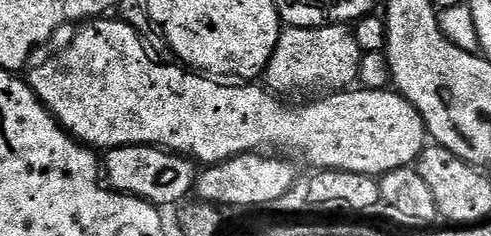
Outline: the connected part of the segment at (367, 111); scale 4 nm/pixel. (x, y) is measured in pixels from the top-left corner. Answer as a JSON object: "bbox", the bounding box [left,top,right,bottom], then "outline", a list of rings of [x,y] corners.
{"bbox":[28,18,428,178],"outline":[[[95,18],[89,22],[83,23],[77,29],[78,33],[74,36],[74,41],[63,50],[59,56],[54,56],[51,60],[43,62],[39,68],[31,67],[29,69],[28,83],[30,89],[38,95],[38,101],[54,115],[55,120],[66,129],[69,135],[73,136],[80,144],[85,144],[91,150],[109,150],[112,148],[127,148],[143,144],[149,148],[165,148],[168,152],[173,152],[180,156],[185,156],[191,161],[197,162],[202,166],[211,164],[222,164],[225,160],[231,160],[237,156],[249,156],[258,154],[265,150],[270,154],[285,154],[287,157],[295,158],[299,156],[302,160],[307,160],[311,164],[311,169],[325,170],[328,172],[351,172],[352,174],[364,174],[381,178],[385,172],[409,168],[422,155],[422,149],[427,147],[428,133],[426,123],[420,118],[416,106],[412,106],[410,101],[405,100],[400,93],[393,90],[385,92],[382,88],[362,88],[359,92],[355,90],[338,90],[333,94],[326,94],[323,100],[318,100],[315,104],[306,104],[303,108],[285,108],[281,104],[277,95],[271,94],[265,87],[259,86],[254,82],[219,82],[205,74],[199,74],[189,67],[174,64],[157,64],[153,60],[151,53],[142,45],[136,30],[124,23],[121,18]]]}

